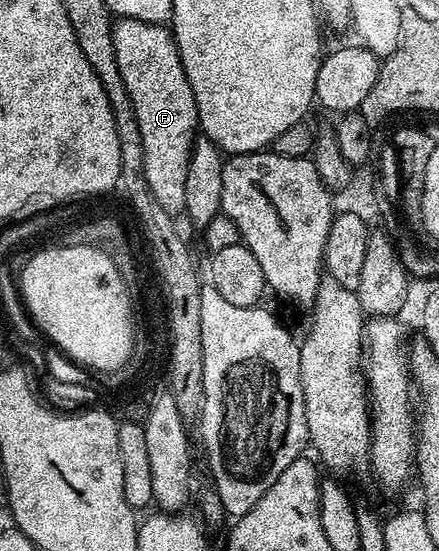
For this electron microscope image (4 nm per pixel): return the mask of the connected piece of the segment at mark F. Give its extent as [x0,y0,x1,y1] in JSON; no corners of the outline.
[113,17,199,216]

